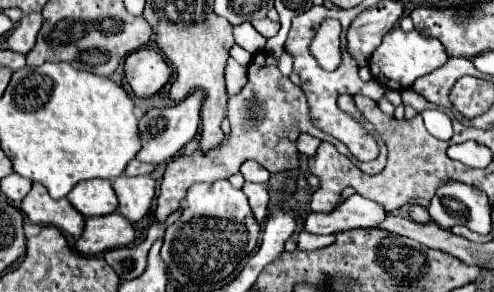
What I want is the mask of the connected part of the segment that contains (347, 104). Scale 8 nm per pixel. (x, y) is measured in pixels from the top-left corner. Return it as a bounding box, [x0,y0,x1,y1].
[338,95,360,119]

